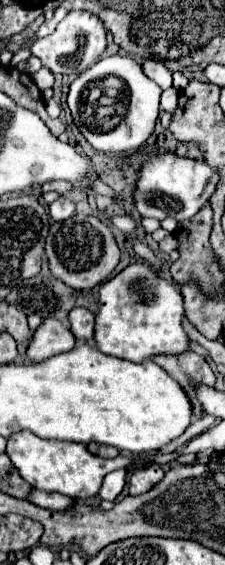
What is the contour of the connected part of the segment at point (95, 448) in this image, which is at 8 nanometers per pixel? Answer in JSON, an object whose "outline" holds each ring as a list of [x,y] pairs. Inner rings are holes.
{"outline":[[[88,443],[86,445],[90,453],[98,455],[98,457],[116,457],[120,451],[114,449],[114,447],[108,447],[108,445],[102,445],[102,443]]]}

